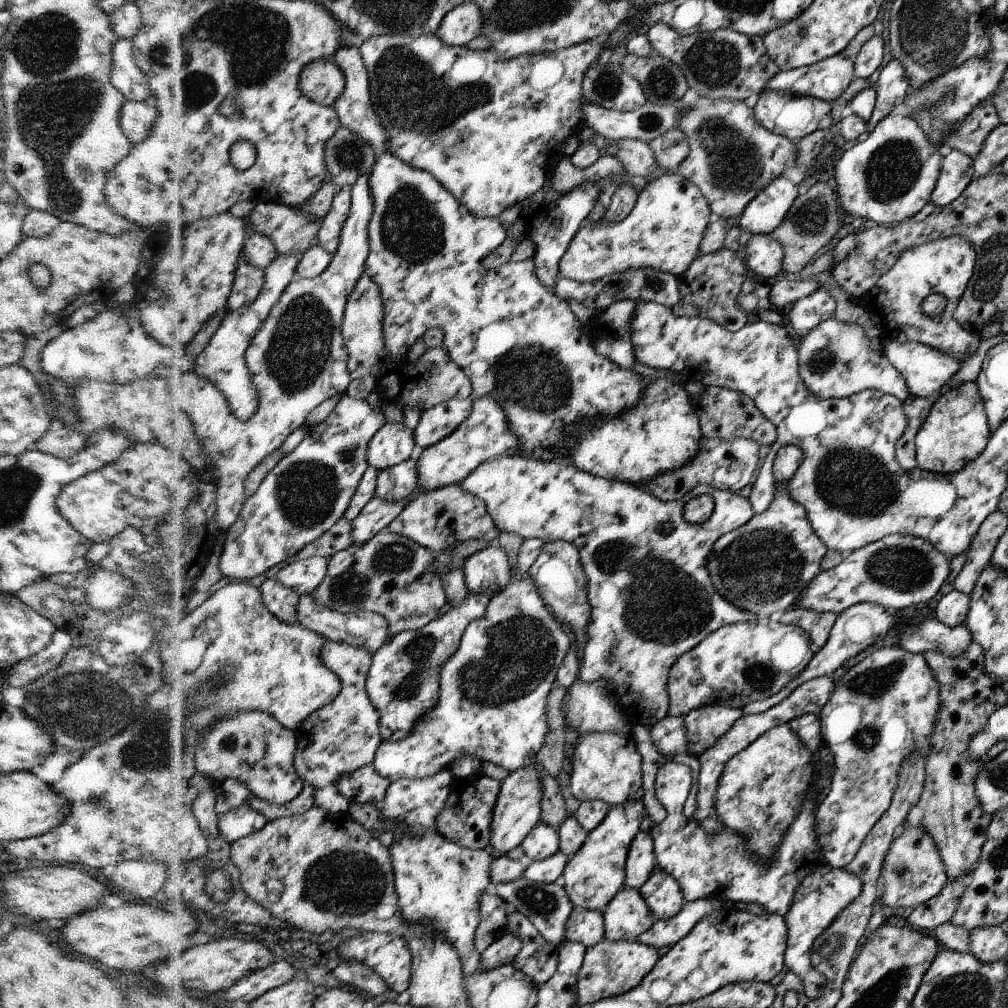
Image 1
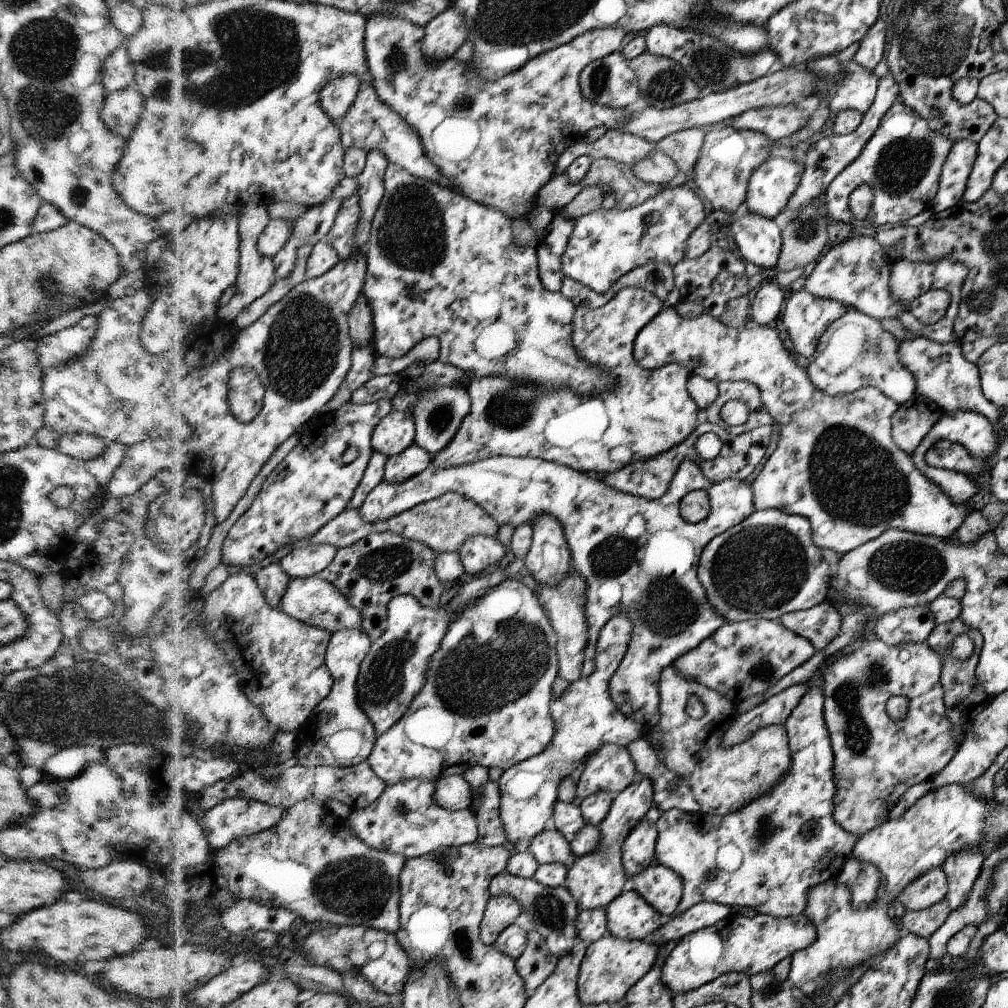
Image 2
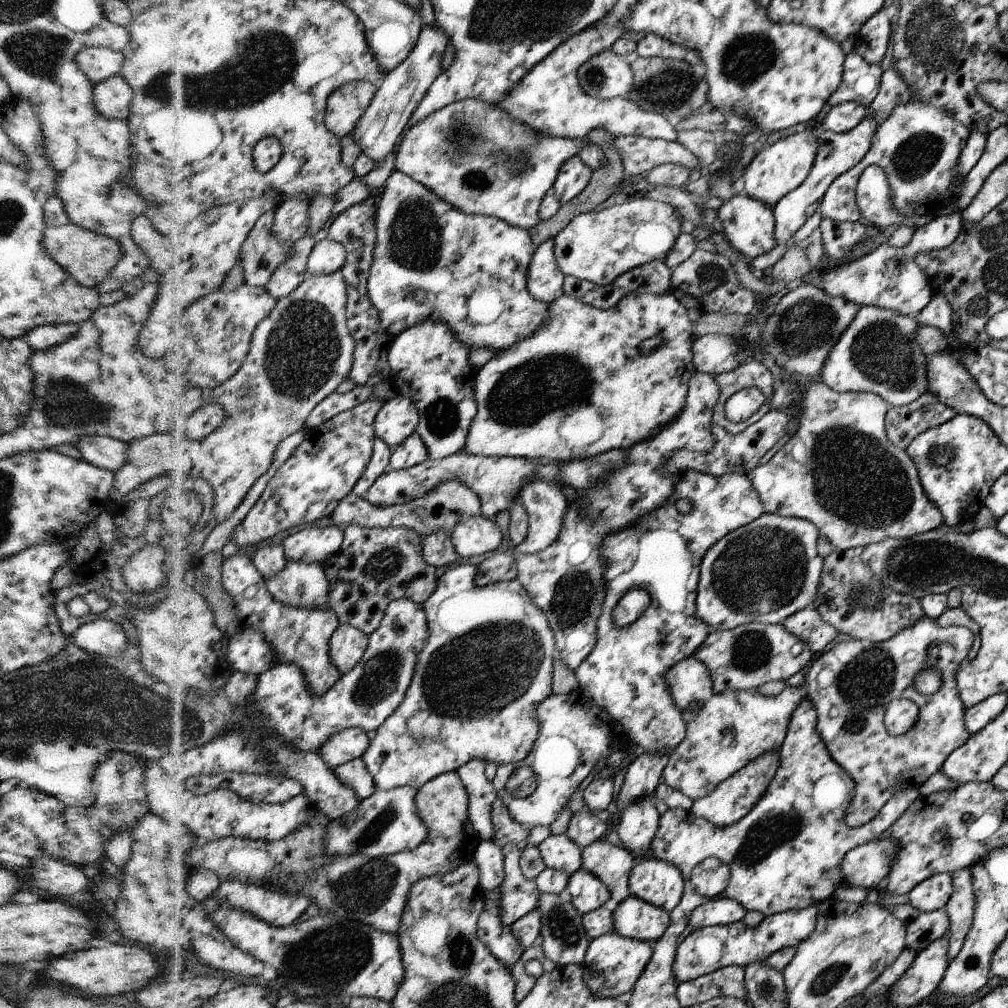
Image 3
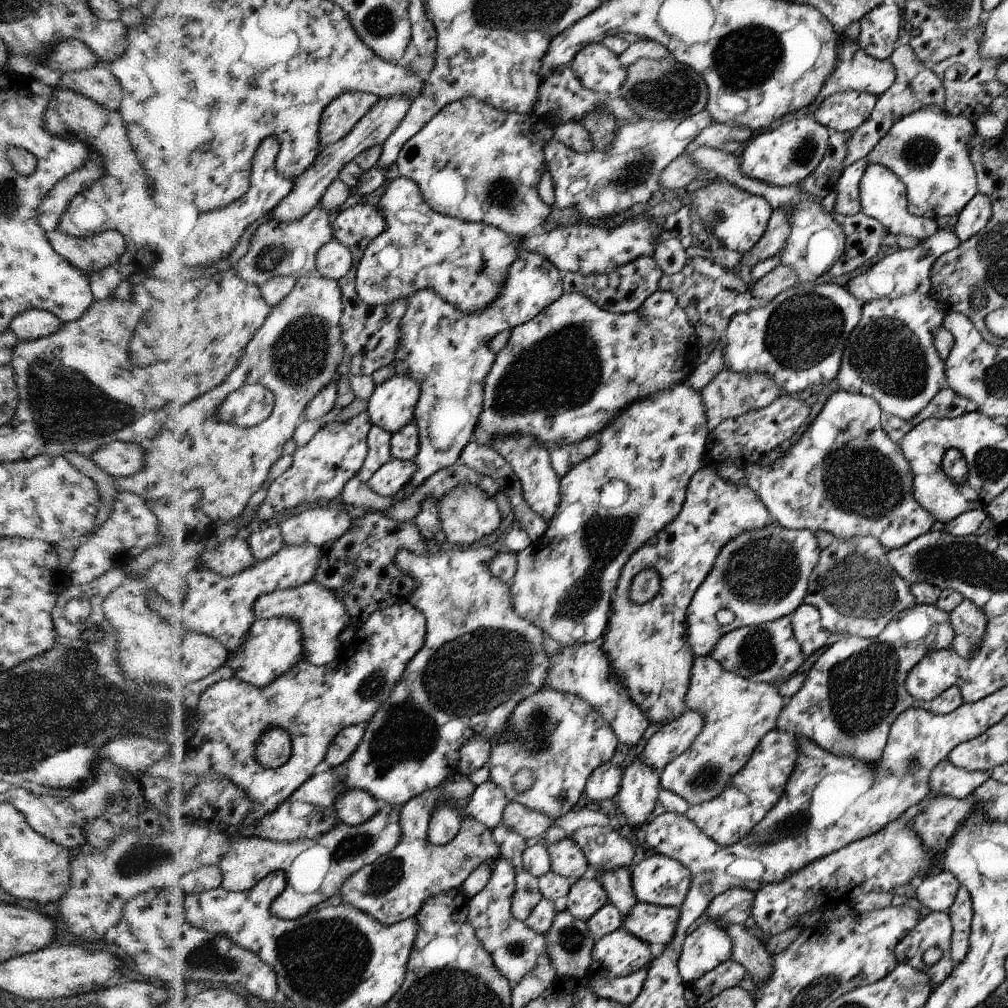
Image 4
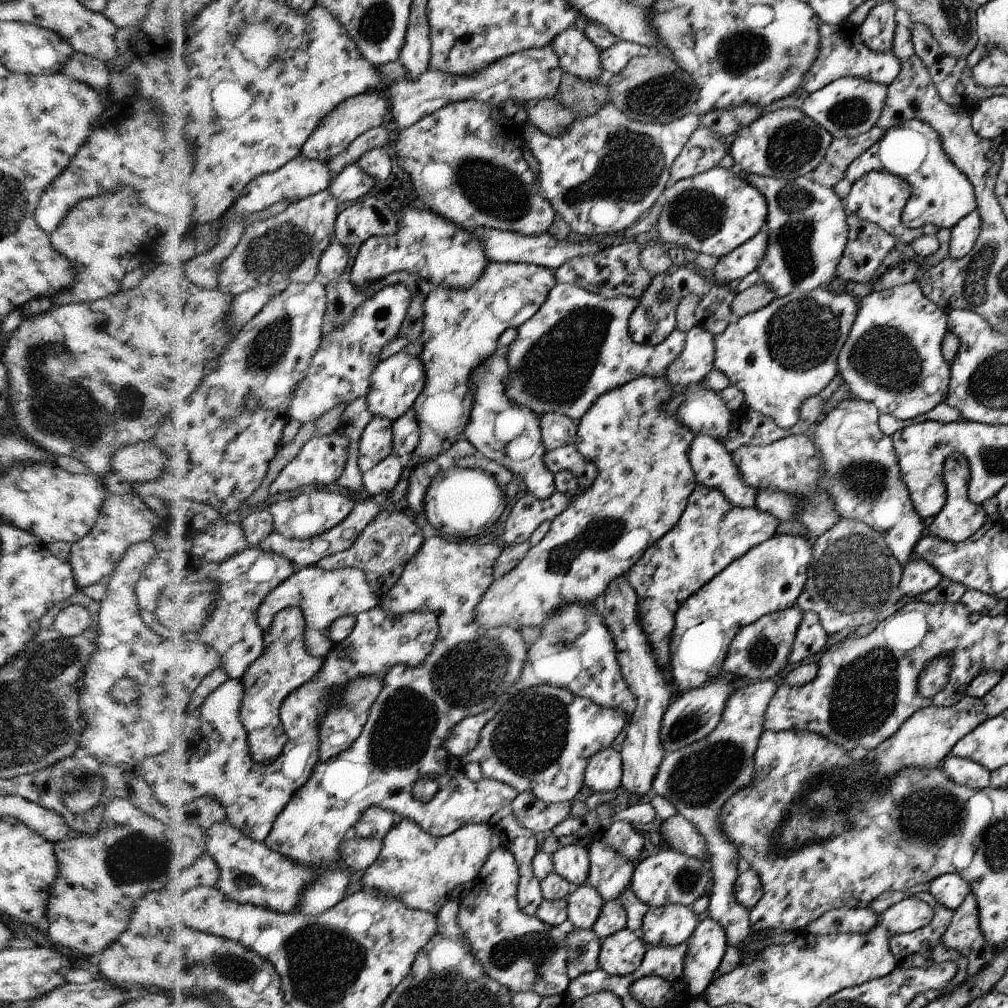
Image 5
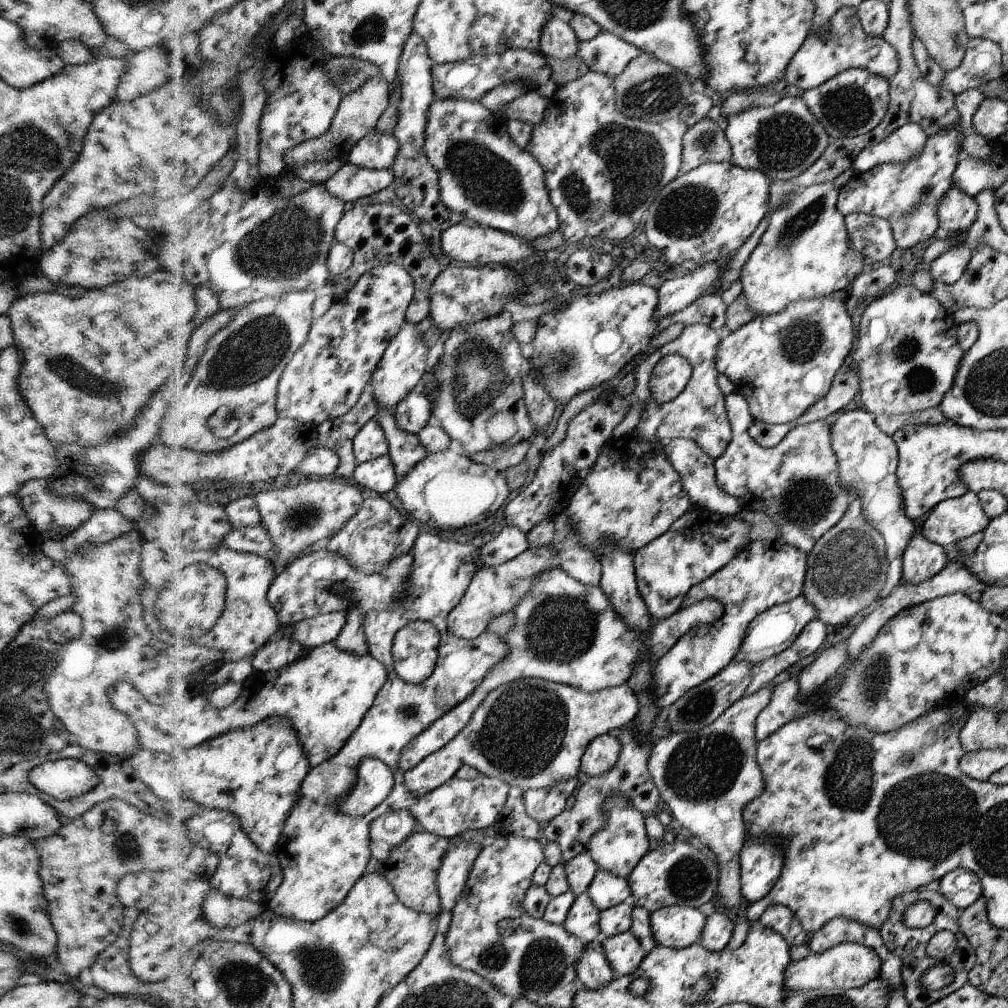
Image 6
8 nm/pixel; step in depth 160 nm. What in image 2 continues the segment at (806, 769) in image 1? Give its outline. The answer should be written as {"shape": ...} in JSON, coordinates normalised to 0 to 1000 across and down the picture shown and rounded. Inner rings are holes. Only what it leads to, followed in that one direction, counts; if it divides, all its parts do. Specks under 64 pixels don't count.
{"shape":[[[669,660],[657,665],[654,685],[657,688],[657,699],[655,700],[657,712],[655,712],[653,720],[647,721],[651,722],[647,732],[654,736],[657,744],[656,755],[665,764],[672,766],[672,769],[683,772],[688,792],[692,795],[694,806],[714,810],[732,806],[766,784],[775,775],[775,772],[784,766],[785,760],[788,759],[788,751],[785,748],[784,733],[778,719],[756,721],[741,735],[719,743],[716,740],[717,730],[725,722],[732,706],[730,700],[718,692],[718,689],[689,675],[681,674],[669,663]],[[689,689],[694,691],[699,702],[698,710],[693,713],[688,713],[681,705],[682,695]]]}

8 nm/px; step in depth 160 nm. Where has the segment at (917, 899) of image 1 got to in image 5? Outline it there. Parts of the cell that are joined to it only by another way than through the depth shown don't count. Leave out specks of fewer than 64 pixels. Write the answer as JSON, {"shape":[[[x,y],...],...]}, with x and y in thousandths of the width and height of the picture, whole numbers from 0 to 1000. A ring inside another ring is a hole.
{"shape":[[[938,866],[923,875],[922,886],[938,900],[947,904],[963,885],[963,877],[948,866]]]}

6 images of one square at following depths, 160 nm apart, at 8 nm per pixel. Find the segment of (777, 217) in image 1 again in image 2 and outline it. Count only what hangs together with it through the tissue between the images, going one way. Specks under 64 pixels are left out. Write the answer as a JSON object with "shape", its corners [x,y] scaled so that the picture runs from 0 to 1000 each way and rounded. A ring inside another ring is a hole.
{"shape":[[[794,150],[794,154],[790,155],[789,159],[780,159],[775,156],[766,156],[760,161],[757,161],[747,172],[742,180],[741,187],[741,195],[740,195],[740,204],[744,211],[748,211],[754,213],[755,215],[761,217],[768,217],[772,212],[777,210],[778,207],[781,206],[782,199],[785,198],[786,194],[788,194],[790,188],[793,187],[794,183],[796,183],[796,169],[799,168],[798,158],[796,156],[796,151]]]}

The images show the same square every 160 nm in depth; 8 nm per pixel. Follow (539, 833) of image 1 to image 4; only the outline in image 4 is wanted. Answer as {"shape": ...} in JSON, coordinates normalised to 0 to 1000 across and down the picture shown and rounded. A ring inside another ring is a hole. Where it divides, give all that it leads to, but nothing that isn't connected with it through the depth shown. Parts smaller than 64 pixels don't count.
{"shape":[[[562,829],[543,839],[547,863],[566,874],[571,874],[584,862],[579,844],[570,833]]]}

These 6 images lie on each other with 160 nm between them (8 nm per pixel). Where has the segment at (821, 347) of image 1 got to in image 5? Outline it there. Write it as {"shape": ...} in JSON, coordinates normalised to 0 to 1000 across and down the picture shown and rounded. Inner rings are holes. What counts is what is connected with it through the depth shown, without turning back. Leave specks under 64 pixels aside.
{"shape":[[[910,279],[859,293],[853,302],[852,315],[832,351],[833,373],[845,393],[866,399],[877,410],[903,420],[938,397],[942,389],[943,362],[937,357],[935,338],[942,329],[940,310],[920,295]]]}

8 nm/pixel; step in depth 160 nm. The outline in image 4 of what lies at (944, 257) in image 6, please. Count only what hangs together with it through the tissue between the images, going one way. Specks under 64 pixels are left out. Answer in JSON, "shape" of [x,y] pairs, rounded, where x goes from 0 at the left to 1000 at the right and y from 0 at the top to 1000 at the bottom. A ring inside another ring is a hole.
{"shape":[[[969,190],[951,210],[946,230],[953,240],[971,231],[982,218],[983,196]]]}

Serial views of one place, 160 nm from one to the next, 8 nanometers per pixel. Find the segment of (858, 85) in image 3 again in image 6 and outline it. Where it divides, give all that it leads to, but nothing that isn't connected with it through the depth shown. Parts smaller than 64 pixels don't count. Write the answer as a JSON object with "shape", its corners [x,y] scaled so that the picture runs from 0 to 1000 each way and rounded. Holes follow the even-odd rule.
{"shape":[[[848,8],[831,9],[823,18],[822,24],[822,33],[809,33],[809,30],[805,29],[796,48],[781,65],[779,78],[782,84],[786,83],[798,91],[815,84],[816,81],[841,68],[857,68],[881,79],[892,71],[891,51],[876,37],[864,37],[858,33]]]}

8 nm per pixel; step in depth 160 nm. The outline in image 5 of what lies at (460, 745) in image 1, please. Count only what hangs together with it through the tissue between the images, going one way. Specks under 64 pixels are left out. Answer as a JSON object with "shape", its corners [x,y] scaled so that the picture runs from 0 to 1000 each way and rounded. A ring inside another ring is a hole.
{"shape":[[[428,533],[422,534],[419,542],[417,543],[417,548],[413,549],[413,552],[409,556],[406,556],[404,560],[404,564],[401,566],[400,572],[397,574],[397,577],[386,587],[386,590],[380,595],[379,601],[386,605],[386,608],[390,609],[390,612],[395,610],[400,610],[408,607],[417,607],[417,606],[429,606],[434,609],[436,614],[436,633],[431,639],[431,644],[428,645],[428,648],[425,649],[424,654],[414,662],[405,661],[405,660],[395,660],[392,661],[387,669],[382,673],[382,679],[380,687],[377,688],[375,694],[373,694],[371,700],[368,702],[368,710],[366,712],[363,723],[361,723],[360,729],[356,732],[355,735],[348,740],[347,743],[341,745],[339,748],[336,748],[335,751],[329,751],[327,755],[319,757],[313,761],[308,776],[299,782],[294,790],[291,792],[291,795],[285,800],[285,803],[277,810],[277,813],[273,815],[273,821],[269,825],[269,829],[265,831],[264,835],[267,840],[270,840],[272,843],[279,845],[280,847],[286,848],[288,851],[294,852],[303,858],[313,858],[317,860],[320,865],[318,869],[311,874],[304,882],[303,888],[301,889],[301,894],[296,904],[307,908],[316,908],[321,907],[324,903],[331,901],[331,899],[337,897],[344,889],[345,879],[349,875],[349,865],[346,863],[342,852],[340,851],[340,839],[343,837],[345,830],[350,828],[351,819],[357,815],[361,810],[361,807],[365,803],[376,800],[381,801],[382,803],[390,804],[398,808],[400,811],[411,813],[413,815],[417,816],[417,819],[420,820],[425,827],[431,828],[435,831],[444,829],[445,827],[451,826],[455,821],[465,817],[480,816],[488,812],[488,809],[491,809],[496,803],[499,803],[501,800],[507,798],[507,796],[513,791],[513,784],[510,784],[510,781],[503,779],[501,776],[496,776],[496,774],[490,774],[479,770],[474,774],[474,776],[468,776],[464,774],[464,784],[454,784],[454,788],[458,790],[472,790],[472,792],[448,792],[446,788],[446,780],[444,778],[438,778],[440,770],[444,764],[440,762],[442,756],[440,756],[440,748],[444,748],[443,741],[441,736],[447,731],[447,724],[451,723],[452,719],[455,719],[455,716],[458,716],[461,712],[469,711],[470,709],[475,709],[476,707],[481,707],[484,703],[487,703],[490,700],[495,700],[495,697],[501,693],[507,686],[509,686],[509,681],[512,676],[515,676],[516,670],[519,668],[520,660],[523,657],[523,647],[525,646],[525,641],[523,636],[519,633],[519,628],[516,623],[507,622],[506,620],[496,620],[493,622],[483,623],[477,622],[474,617],[471,615],[471,605],[475,600],[476,596],[479,596],[479,591],[483,588],[483,585],[487,583],[488,577],[491,576],[490,572],[490,562],[491,558],[495,556],[495,552],[499,549],[499,545],[492,540],[475,540],[450,536],[449,538],[444,539],[443,534]],[[419,771],[432,771],[433,775],[436,775],[436,783],[434,787],[425,795],[419,796],[412,789],[412,782],[414,777]]]}

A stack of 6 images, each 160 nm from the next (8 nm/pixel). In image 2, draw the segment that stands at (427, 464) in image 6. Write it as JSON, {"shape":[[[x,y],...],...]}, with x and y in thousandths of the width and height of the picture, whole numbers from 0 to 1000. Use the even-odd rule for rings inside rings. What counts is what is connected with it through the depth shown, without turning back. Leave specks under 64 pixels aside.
{"shape":[[[472,531],[461,536],[454,549],[461,567],[474,569],[500,554],[500,542],[493,533]]]}

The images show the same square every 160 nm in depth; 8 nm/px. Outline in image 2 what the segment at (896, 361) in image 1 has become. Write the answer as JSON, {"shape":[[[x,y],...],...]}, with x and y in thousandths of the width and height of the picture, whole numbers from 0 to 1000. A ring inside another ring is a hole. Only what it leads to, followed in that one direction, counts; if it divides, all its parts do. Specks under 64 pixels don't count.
{"shape":[[[917,333],[896,337],[893,340],[892,355],[909,375],[909,390],[926,397],[938,409],[968,408],[991,423],[989,419],[995,416],[994,407],[976,393],[971,364],[954,352],[953,338],[933,340]]]}

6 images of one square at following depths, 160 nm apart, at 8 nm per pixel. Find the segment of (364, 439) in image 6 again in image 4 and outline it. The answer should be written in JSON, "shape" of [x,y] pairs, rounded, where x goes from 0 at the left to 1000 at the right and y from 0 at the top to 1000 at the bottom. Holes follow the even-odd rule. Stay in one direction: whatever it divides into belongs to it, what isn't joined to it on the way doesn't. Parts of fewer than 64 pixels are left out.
{"shape":[[[371,422],[366,435],[367,452],[365,453],[361,464],[355,470],[359,478],[366,479],[380,462],[383,462],[383,460],[391,455],[391,432],[392,431],[388,430],[386,427]]]}

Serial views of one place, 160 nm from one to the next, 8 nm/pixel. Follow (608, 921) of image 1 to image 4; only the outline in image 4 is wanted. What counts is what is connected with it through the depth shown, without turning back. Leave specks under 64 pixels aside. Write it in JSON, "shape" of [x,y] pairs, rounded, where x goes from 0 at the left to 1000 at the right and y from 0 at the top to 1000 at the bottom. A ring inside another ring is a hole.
{"shape":[[[632,895],[618,910],[618,920],[639,935],[663,938],[671,927],[675,903]]]}

